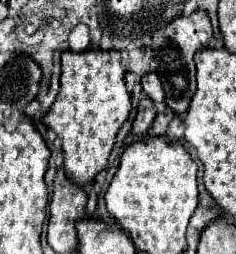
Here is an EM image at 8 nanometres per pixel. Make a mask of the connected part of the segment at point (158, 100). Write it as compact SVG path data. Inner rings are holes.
M146 73L142 77L142 89L154 101L156 107L162 107L162 103L164 103L164 91L162 91L162 85L160 85L160 79L158 79L156 73Z

